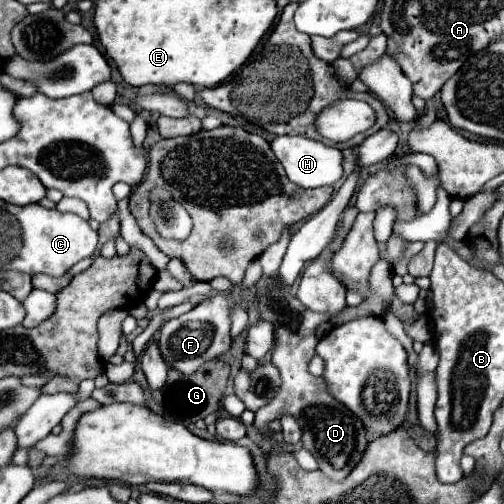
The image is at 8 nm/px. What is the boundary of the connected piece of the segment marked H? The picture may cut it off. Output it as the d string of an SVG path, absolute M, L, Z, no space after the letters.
M275 137L271 141L271 149L275 157L287 171L287 177L299 187L321 187L321 185L335 185L343 175L343 153L337 147L329 147L321 141L311 141L305 137Z

